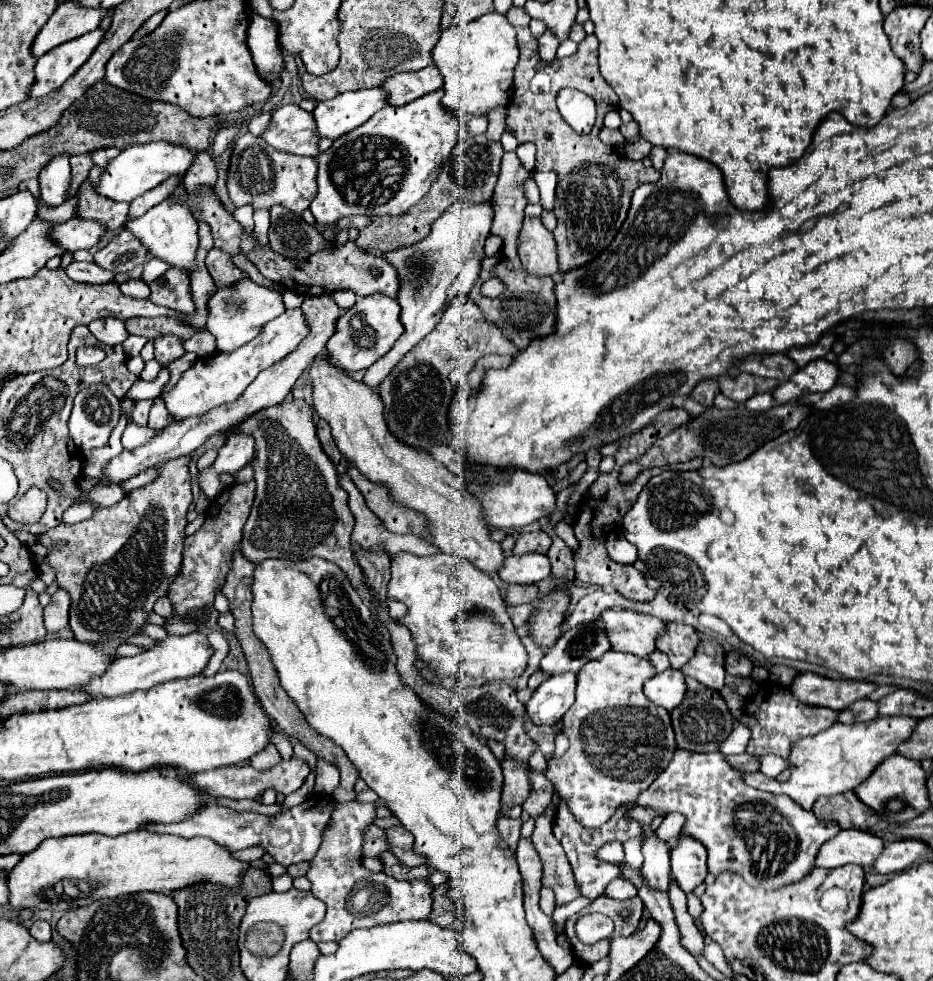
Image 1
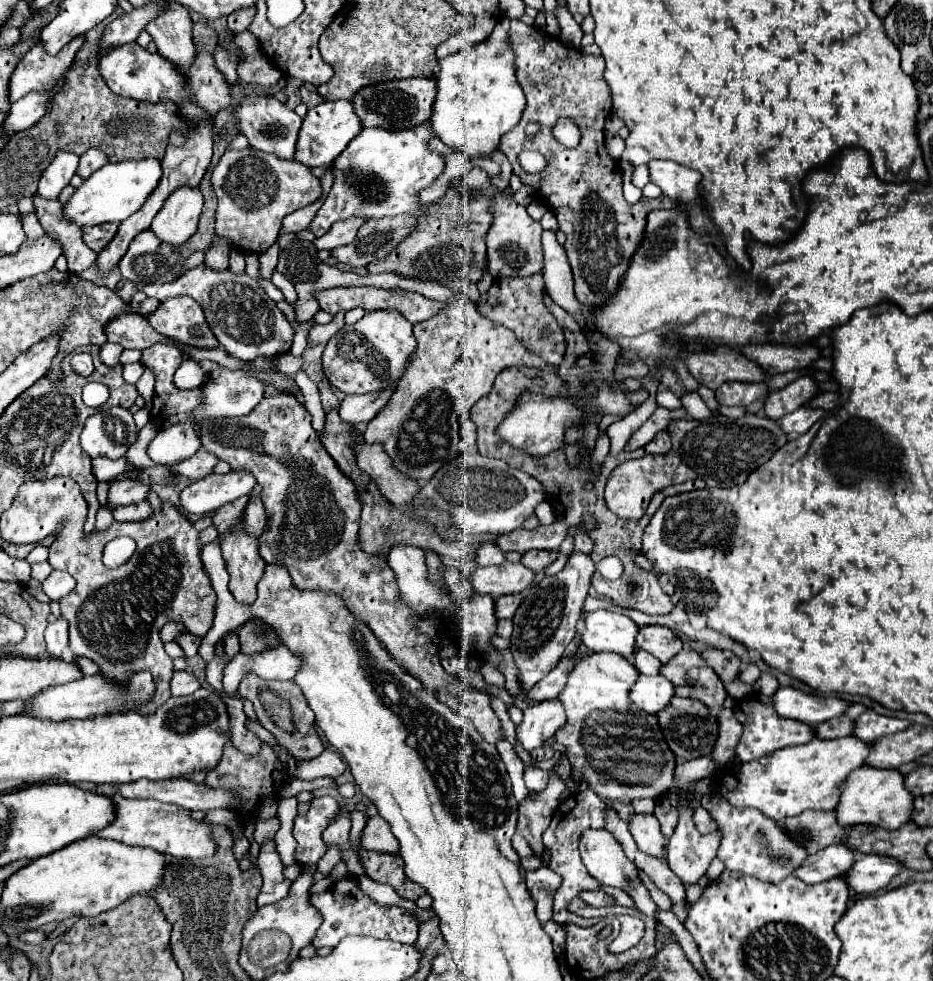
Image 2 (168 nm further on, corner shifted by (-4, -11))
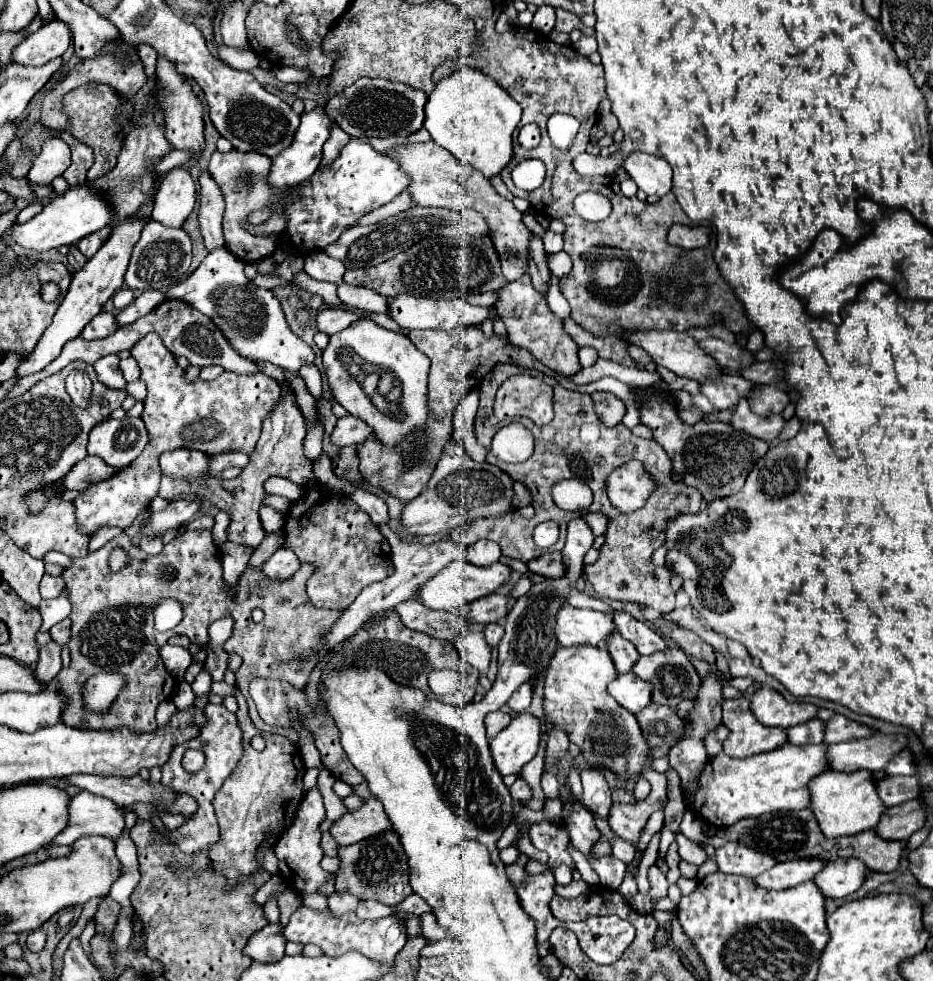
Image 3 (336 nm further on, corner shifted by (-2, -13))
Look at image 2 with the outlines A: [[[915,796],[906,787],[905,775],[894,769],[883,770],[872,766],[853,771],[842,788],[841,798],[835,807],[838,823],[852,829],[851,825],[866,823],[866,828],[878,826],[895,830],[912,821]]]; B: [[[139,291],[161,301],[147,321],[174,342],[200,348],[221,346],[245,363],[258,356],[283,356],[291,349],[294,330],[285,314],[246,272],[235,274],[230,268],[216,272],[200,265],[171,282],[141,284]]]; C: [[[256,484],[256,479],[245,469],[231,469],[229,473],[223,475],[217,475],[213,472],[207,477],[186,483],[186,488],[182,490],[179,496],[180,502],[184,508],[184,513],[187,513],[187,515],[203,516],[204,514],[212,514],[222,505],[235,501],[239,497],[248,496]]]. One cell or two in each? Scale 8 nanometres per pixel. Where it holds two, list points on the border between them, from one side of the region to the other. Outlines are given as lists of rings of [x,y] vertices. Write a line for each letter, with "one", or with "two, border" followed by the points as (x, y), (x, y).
A: one
B: two, border (161, 302), (166, 297), (188, 294), (201, 308), (208, 328), (219, 345)
C: one

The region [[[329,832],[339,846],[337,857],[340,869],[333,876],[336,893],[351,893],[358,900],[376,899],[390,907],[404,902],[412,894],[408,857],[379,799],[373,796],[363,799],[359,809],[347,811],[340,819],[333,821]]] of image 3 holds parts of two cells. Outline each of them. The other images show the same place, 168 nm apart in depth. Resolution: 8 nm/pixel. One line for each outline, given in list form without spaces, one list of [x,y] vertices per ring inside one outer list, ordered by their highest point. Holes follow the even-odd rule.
[[[371,796],[363,799],[359,809],[347,811],[340,819],[333,821],[329,832],[338,846],[347,846],[388,828],[393,828],[393,825],[382,802]]]
[[[395,828],[373,834],[353,845],[339,846],[337,857],[340,869],[333,876],[336,893],[347,892],[358,900],[376,899],[386,906],[394,907],[413,892],[409,885],[408,857]]]

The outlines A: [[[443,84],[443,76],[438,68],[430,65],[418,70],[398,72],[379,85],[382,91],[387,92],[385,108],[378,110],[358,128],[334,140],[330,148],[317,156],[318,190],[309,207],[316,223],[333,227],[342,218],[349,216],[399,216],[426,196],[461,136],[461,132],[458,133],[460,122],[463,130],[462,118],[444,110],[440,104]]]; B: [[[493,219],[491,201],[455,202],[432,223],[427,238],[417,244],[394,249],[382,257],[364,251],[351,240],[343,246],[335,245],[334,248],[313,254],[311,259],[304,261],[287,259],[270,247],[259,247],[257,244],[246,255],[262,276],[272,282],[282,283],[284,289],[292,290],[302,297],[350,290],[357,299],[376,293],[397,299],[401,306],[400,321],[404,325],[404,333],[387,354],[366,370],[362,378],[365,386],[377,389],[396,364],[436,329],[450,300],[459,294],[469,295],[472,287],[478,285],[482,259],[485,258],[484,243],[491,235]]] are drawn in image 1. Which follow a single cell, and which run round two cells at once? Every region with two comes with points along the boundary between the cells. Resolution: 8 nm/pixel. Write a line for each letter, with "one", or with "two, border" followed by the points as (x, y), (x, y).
A: two, border (441, 89), (425, 93), (403, 105), (387, 105)
B: two, border (382, 257), (397, 272), (397, 298)

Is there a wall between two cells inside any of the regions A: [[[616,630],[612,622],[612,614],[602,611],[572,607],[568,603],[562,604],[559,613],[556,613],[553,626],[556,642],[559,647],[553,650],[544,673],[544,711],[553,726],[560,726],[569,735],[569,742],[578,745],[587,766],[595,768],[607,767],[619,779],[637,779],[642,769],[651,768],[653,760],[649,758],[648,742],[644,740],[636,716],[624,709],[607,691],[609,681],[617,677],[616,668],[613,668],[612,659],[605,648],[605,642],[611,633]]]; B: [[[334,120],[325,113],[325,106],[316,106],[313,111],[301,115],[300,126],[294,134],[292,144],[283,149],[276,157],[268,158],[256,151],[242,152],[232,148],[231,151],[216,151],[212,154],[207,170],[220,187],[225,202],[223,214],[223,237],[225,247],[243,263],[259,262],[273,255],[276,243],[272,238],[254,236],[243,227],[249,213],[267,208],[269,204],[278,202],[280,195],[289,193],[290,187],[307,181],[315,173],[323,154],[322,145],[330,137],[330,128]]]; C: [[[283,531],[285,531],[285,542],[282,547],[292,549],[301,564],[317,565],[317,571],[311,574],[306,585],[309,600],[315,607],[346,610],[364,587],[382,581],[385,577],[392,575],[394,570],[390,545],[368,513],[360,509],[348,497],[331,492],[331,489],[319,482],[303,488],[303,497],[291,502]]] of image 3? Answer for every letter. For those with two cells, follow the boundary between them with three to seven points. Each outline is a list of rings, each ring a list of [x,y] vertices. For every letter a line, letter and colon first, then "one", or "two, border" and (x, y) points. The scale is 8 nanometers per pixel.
A: two, border (559, 646), (587, 643), (604, 647)
B: two, border (271, 158), (266, 173), (267, 182), (275, 188), (286, 187), (288, 189)
C: one

